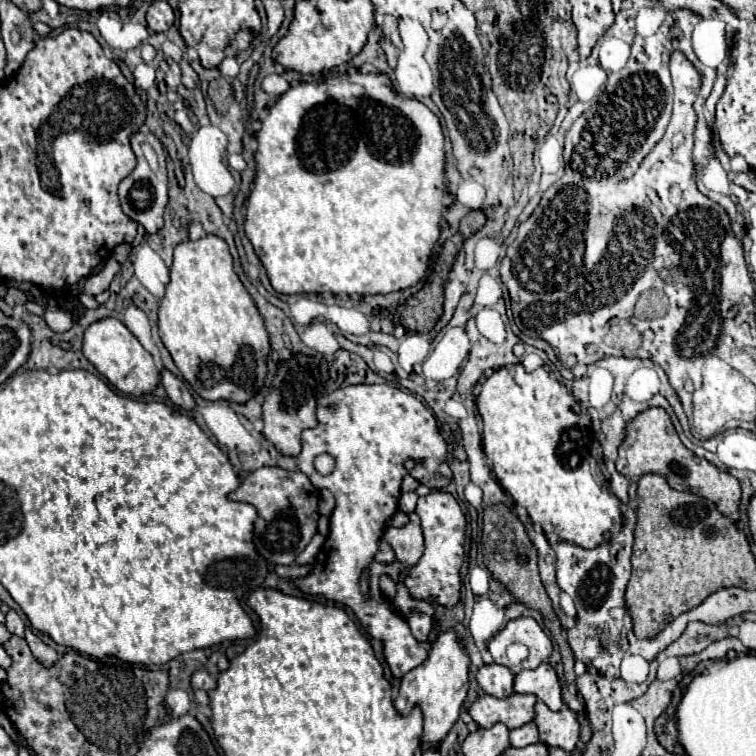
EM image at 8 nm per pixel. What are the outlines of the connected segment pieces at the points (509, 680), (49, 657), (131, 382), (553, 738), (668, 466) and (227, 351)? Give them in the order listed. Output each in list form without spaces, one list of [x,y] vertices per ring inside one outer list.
[[[497,663],[483,665],[477,671],[477,681],[481,689],[493,697],[509,697],[513,693],[513,679],[515,675],[507,667]]]
[[[29,627],[25,629],[25,639],[27,639],[27,643],[29,643],[29,647],[31,647],[31,651],[39,663],[43,663],[45,667],[51,667],[57,661],[55,649],[51,649],[45,641],[41,641]]]
[[[105,317],[91,323],[83,333],[83,355],[95,365],[95,369],[109,379],[125,395],[145,395],[159,383],[159,369],[153,357],[143,349],[139,339],[115,317]]]
[[[537,701],[535,723],[545,745],[559,747],[563,751],[573,751],[577,747],[581,725],[577,721],[577,713],[567,705],[561,711],[551,711],[543,701]]]
[[[649,407],[647,411],[639,413],[627,425],[625,439],[619,447],[617,471],[631,479],[641,477],[645,473],[657,473],[657,475],[665,477],[667,483],[677,491],[691,491],[701,497],[707,497],[709,501],[713,501],[719,507],[719,511],[723,515],[733,515],[739,509],[739,501],[741,501],[739,481],[733,475],[719,471],[707,459],[701,459],[693,451],[689,451],[681,443],[675,427],[671,423],[671,417],[663,407]]]
[[[205,235],[197,241],[183,241],[175,247],[171,265],[171,281],[167,283],[165,295],[159,301],[159,337],[171,353],[175,365],[183,373],[185,381],[209,401],[249,401],[261,387],[267,371],[269,355],[269,333],[263,317],[259,315],[255,301],[247,293],[245,285],[233,271],[233,257],[227,243],[221,237]]]

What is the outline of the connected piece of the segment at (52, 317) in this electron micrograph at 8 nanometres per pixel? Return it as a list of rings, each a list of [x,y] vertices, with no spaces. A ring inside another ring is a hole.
[[[47,309],[45,311],[45,321],[53,331],[67,331],[73,325],[73,315],[63,309]]]

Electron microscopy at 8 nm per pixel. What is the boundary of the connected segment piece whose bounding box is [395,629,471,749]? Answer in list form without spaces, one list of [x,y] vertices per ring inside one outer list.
[[[447,629],[439,633],[437,639],[431,643],[427,659],[419,667],[403,675],[399,695],[395,699],[395,707],[399,713],[409,713],[415,703],[423,709],[423,717],[425,717],[423,749],[429,749],[431,745],[439,745],[453,727],[453,723],[459,719],[459,709],[469,689],[469,663],[471,661],[463,643],[457,639],[453,629]]]

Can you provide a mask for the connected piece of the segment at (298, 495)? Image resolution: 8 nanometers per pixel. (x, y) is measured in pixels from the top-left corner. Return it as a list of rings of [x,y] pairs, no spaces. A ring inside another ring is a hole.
[[[261,467],[249,473],[241,487],[229,495],[233,501],[245,501],[257,507],[259,519],[255,521],[255,545],[257,551],[275,565],[291,565],[295,557],[307,547],[317,533],[317,503],[319,491],[311,485],[309,477],[299,471],[287,471],[281,467]]]

